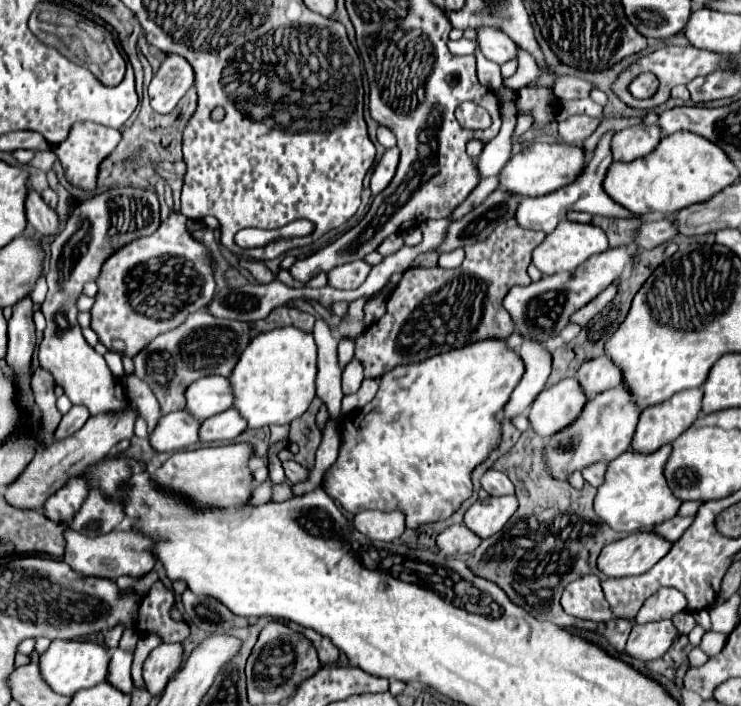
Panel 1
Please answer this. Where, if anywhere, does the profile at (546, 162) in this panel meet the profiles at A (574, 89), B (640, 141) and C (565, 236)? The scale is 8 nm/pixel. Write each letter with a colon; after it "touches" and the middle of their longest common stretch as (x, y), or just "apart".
A: apart
B: apart
C: apart

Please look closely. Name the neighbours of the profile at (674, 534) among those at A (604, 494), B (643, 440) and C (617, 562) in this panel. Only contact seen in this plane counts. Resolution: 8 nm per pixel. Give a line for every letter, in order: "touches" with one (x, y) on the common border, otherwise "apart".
A: touches (663, 521)
B: apart
C: touches (661, 537)

